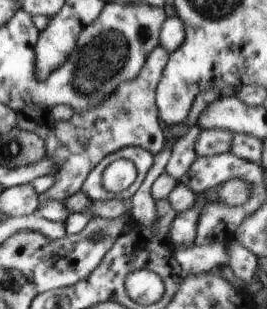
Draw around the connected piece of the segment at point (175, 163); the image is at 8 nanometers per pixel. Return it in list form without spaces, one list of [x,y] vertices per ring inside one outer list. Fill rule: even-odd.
[[[196,125],[188,128],[188,131],[183,136],[179,136],[178,140],[172,143],[170,154],[164,167],[164,172],[176,181],[181,179],[196,156],[194,154],[194,141],[201,130]]]

